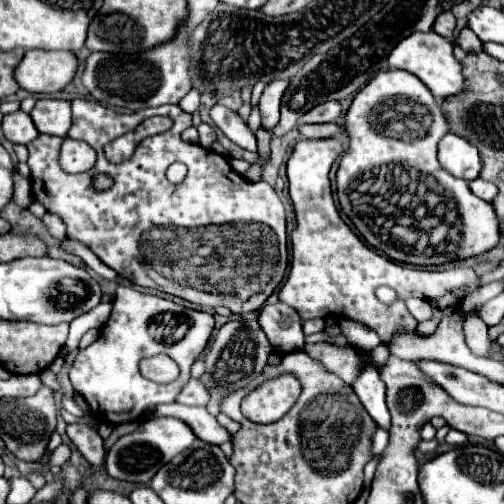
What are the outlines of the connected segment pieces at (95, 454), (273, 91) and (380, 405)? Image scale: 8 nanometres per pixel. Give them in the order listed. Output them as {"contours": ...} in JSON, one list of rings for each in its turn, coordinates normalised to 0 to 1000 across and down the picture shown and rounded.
{"contours":[[[[135,841],[131,861],[179,921],[194,925],[206,917],[206,873],[194,865],[194,853],[171,841]]],[[[563,155],[563,159],[552,159],[552,163],[536,163],[528,171],[528,179],[520,183],[516,226],[520,226],[520,250],[532,254],[532,258],[540,258],[552,246],[556,202],[560,202],[560,187],[563,187],[567,171],[575,171],[575,155]]],[[[718,734],[718,742],[698,762],[702,778],[710,782],[714,798],[730,813],[730,821],[750,837],[758,849],[774,849],[774,821],[762,794],[762,758],[750,742],[750,734]]]]}

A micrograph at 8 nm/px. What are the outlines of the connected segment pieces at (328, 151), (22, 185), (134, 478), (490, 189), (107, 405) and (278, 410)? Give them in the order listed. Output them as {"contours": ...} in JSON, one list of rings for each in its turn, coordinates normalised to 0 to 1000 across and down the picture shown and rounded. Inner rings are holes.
{"contours":[[[[595,278],[583,290],[579,310],[567,325],[567,345],[575,361],[575,393],[587,413],[591,452],[579,456],[579,524],[575,548],[560,575],[552,579],[556,599],[579,607],[599,635],[631,631],[631,627],[687,627],[710,635],[738,651],[758,679],[766,679],[782,655],[821,651],[829,639],[810,619],[802,591],[833,587],[849,595],[873,591],[881,579],[897,571],[913,571],[921,563],[944,563],[948,548],[929,528],[893,528],[873,536],[817,532],[790,524],[766,508],[746,504],[730,492],[675,433],[659,377],[651,341],[659,321],[683,302],[675,278]],[[750,567],[770,567],[786,575],[790,595],[778,603],[762,603],[746,591]]],[[[28,341],[28,397],[48,413],[60,409],[60,401],[63,401],[60,361],[52,353],[44,353],[36,341]]],[[[298,829],[278,837],[278,845],[254,861],[242,865],[210,901],[210,937],[222,948],[234,952],[254,952],[254,956],[270,956],[270,960],[298,960],[302,944],[329,921],[337,917],[349,901],[357,901],[361,893],[369,893],[385,873],[393,873],[393,865],[377,853],[377,845],[369,845],[369,837],[353,833],[353,829]]],[[[956,353],[937,357],[929,369],[933,369],[933,377],[937,377],[948,393],[956,393],[956,397],[964,397],[964,401],[972,401],[972,397],[988,385],[988,373],[984,373],[976,361],[964,361],[964,357],[956,357]]],[[[234,567],[226,599],[222,599],[222,623],[218,623],[210,647],[198,655],[198,671],[187,683],[179,683],[175,690],[155,694],[155,706],[139,730],[139,758],[143,758],[147,774],[155,782],[163,782],[163,790],[175,798],[179,821],[187,829],[202,833],[202,821],[206,821],[206,833],[226,845],[250,841],[250,837],[274,837],[278,829],[286,829],[298,817],[298,806],[341,802],[349,794],[349,786],[361,778],[361,766],[369,766],[369,758],[377,754],[377,726],[409,694],[409,687],[421,671],[421,659],[425,659],[425,627],[413,619],[377,615],[377,611],[353,607],[337,595],[278,579],[258,567]],[[310,702],[333,702],[357,726],[357,746],[341,762],[310,762],[278,742],[278,734],[274,734],[278,714],[310,706]]],[[[575,742],[528,754],[480,794],[480,821],[500,837],[548,837],[571,821],[571,813],[591,794],[591,782],[595,758]]]]}

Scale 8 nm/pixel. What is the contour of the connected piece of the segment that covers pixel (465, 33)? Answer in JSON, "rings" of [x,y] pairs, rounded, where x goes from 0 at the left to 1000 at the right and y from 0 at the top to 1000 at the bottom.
{"rings":[[[917,56],[909,75],[905,75],[905,91],[913,91],[925,103],[948,103],[956,99],[956,83],[948,79],[948,71],[933,60],[933,56]]]}

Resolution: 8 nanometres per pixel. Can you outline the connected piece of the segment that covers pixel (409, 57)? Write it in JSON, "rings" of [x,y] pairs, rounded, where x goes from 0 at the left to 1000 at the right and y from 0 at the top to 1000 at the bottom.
{"rings":[[[861,60],[845,67],[813,67],[813,75],[802,75],[774,107],[770,115],[774,135],[810,139],[821,151],[829,151],[865,194],[889,194],[897,187],[909,187],[921,175],[921,155],[913,143],[909,119],[897,111],[897,83],[869,71]]]}

